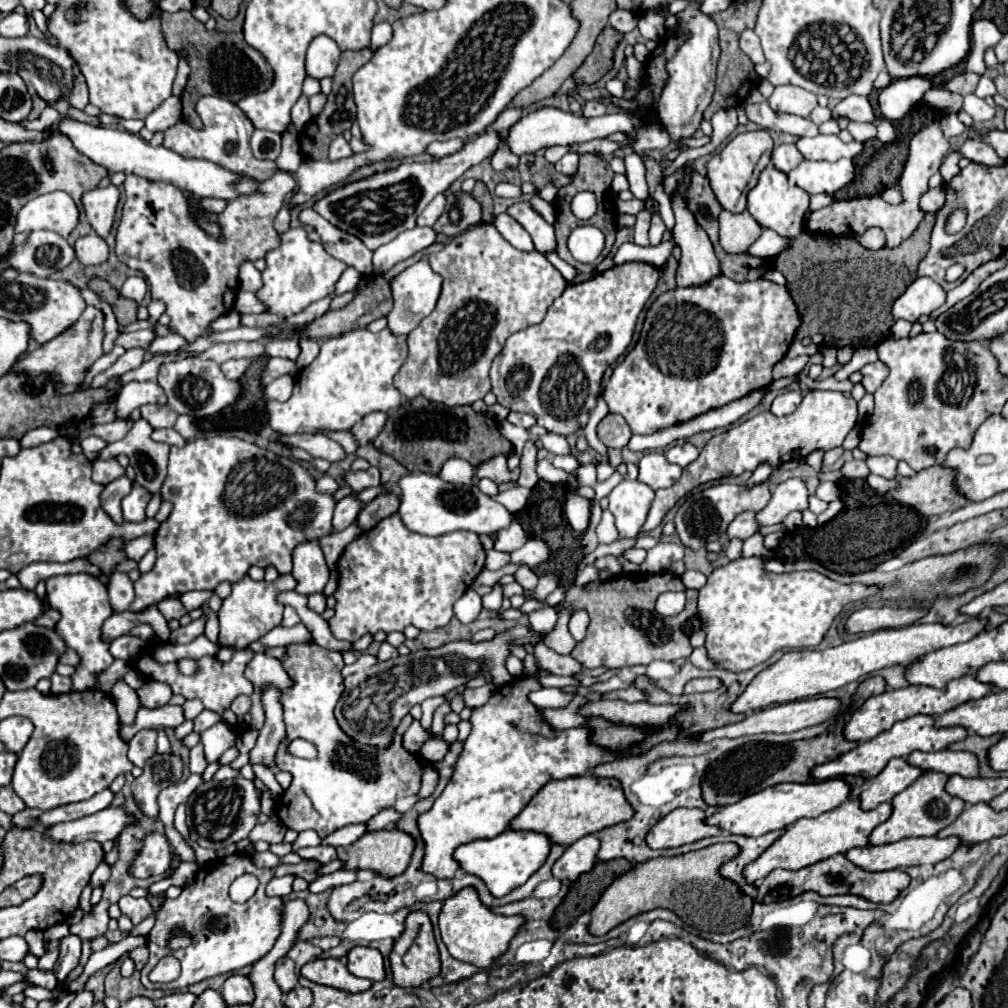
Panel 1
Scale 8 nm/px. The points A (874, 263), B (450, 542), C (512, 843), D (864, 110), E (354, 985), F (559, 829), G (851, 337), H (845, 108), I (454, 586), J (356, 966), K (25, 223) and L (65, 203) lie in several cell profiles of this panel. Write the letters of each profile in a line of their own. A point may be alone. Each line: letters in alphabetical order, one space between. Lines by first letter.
A G
B I
C
D H
E
F
J
K L

